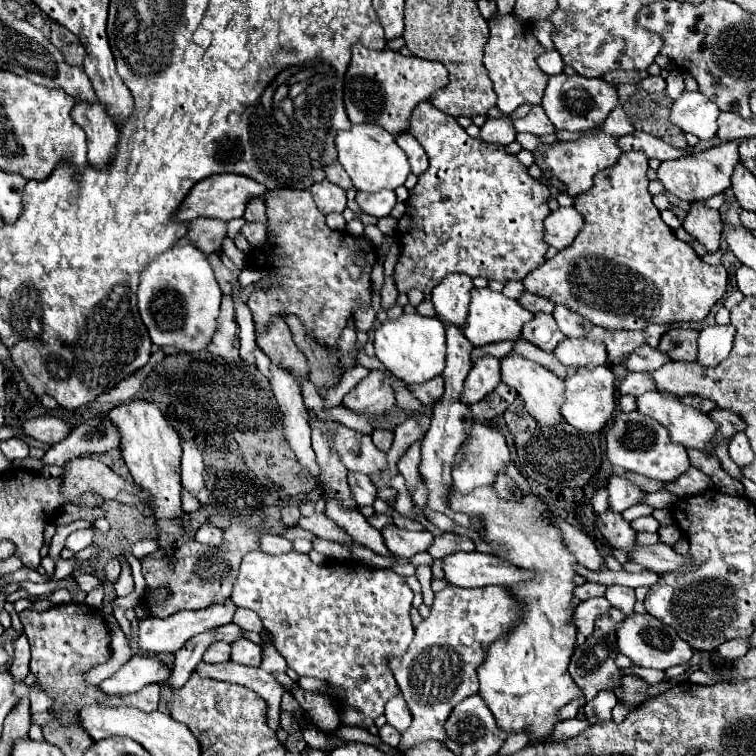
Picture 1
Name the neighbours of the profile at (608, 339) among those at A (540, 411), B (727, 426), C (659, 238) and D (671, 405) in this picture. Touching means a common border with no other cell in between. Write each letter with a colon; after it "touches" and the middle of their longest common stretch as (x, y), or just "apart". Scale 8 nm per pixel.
A: apart
B: apart
C: touches (617, 329)
D: apart

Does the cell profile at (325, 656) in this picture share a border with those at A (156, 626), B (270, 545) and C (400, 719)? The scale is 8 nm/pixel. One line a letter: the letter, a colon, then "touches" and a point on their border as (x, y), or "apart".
A: touches (233, 602)
B: touches (275, 554)
C: touches (388, 701)

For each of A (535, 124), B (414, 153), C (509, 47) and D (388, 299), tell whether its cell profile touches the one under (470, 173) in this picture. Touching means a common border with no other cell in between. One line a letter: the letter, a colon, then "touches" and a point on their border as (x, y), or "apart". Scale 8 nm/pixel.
A: apart
B: touches (424, 151)
C: touches (492, 142)
D: touches (395, 284)

